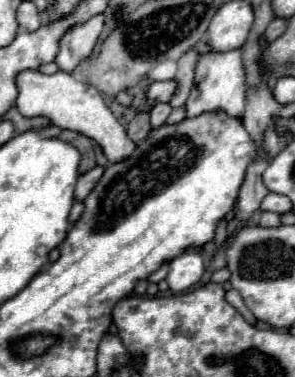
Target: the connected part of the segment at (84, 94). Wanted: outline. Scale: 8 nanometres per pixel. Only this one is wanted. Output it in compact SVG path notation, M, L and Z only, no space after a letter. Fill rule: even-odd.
M25 70L17 76L17 86L19 86L19 96L17 96L17 110L27 116L45 116L53 126L61 130L73 130L79 132L87 138L93 138L105 152L105 156L111 162L119 162L135 150L135 142L127 138L125 128L117 122L117 118L111 114L107 108L103 96L95 86L87 82L79 82L75 76L67 72L55 72L51 76L35 72L35 70Z

